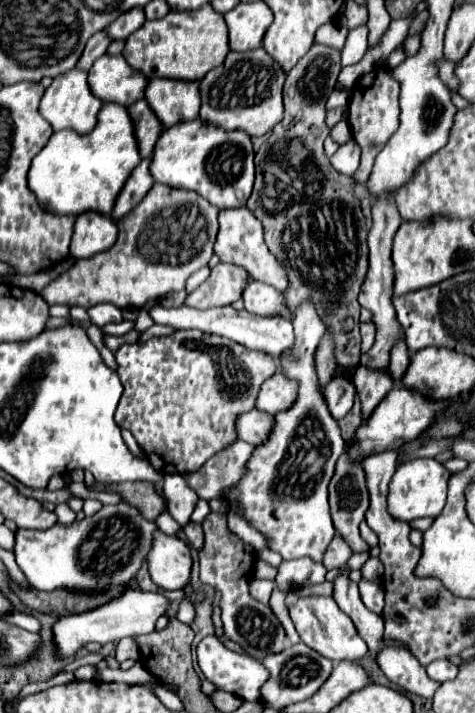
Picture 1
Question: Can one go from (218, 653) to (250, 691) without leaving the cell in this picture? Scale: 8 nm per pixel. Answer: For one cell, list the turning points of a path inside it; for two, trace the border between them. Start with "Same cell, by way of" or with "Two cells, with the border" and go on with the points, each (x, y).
Same cell, by way of (236, 671), (244, 680)

